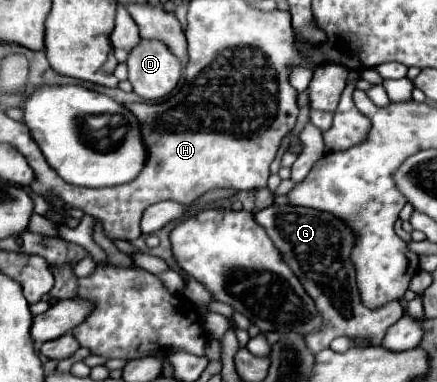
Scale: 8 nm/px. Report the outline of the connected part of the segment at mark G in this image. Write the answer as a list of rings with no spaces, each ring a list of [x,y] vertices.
[[[275,203],[257,211],[255,221],[267,231],[269,239],[277,245],[283,261],[287,261],[291,271],[299,277],[301,285],[315,301],[323,317],[323,329],[305,337],[305,343],[313,353],[327,349],[329,343],[341,335],[349,339],[369,339],[373,345],[381,345],[387,329],[403,317],[403,307],[399,305],[399,301],[391,301],[381,309],[373,311],[361,303],[355,285],[355,267],[349,259],[355,237],[345,223],[341,223],[329,213]]]

